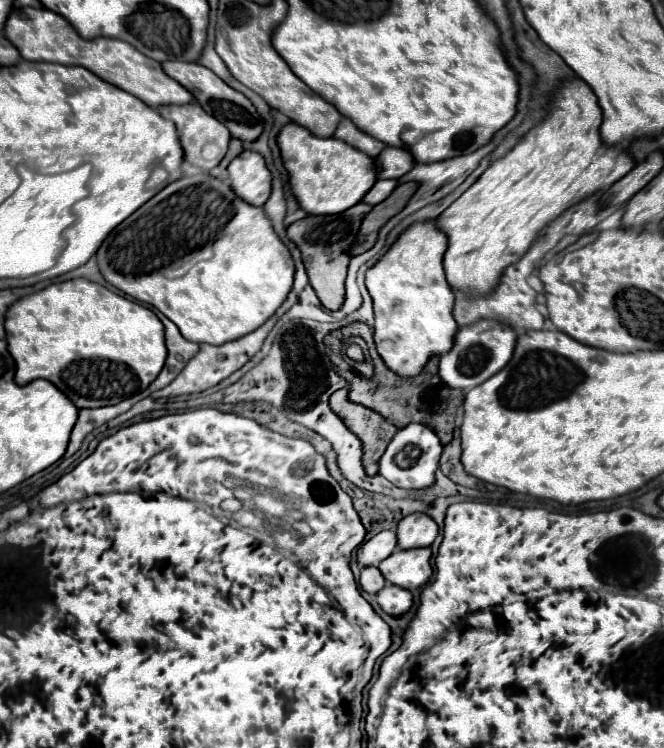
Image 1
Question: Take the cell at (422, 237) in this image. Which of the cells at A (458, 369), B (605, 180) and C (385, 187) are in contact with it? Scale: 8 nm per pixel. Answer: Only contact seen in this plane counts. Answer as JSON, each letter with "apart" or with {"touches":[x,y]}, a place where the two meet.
{"A":{"touches":[452,344]},"B":{"touches":[443,256]},"C":"apart"}

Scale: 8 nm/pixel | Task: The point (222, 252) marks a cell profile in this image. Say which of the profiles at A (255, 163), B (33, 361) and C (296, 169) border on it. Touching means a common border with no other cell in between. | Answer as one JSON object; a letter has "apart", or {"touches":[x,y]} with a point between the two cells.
{"A":{"touches":[240,196]},"B":{"touches":[138,301]},"C":"apart"}

